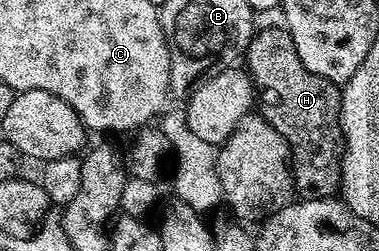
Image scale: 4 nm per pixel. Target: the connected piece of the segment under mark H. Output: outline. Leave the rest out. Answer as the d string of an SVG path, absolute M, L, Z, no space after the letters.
M284 26L265 27L254 34L249 50L243 56L257 92L259 114L287 141L291 152L293 186L304 199L327 199L338 194L341 187L341 91L338 84L327 81L299 61L295 41Z

